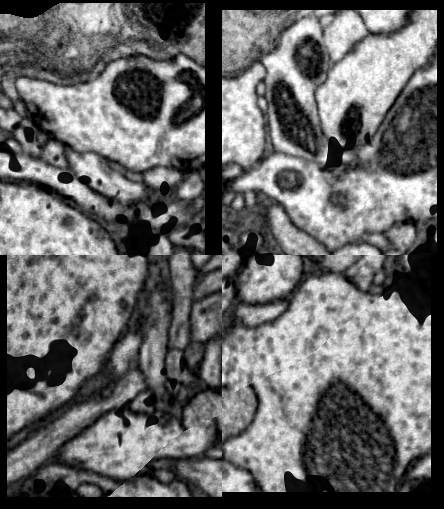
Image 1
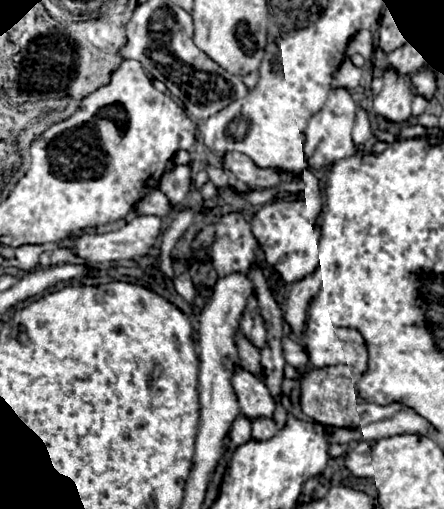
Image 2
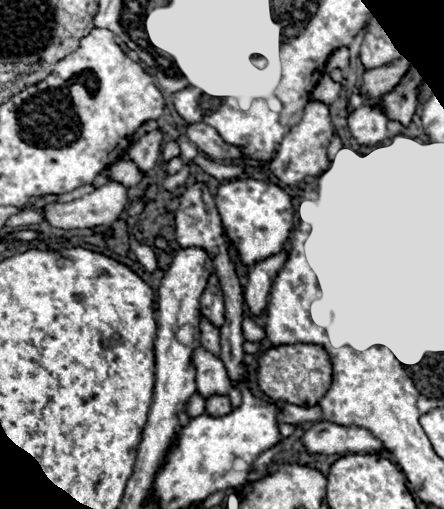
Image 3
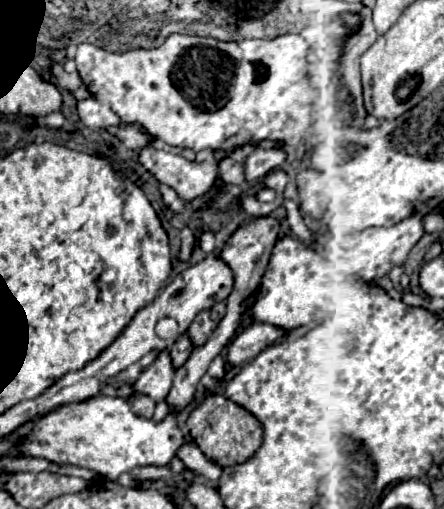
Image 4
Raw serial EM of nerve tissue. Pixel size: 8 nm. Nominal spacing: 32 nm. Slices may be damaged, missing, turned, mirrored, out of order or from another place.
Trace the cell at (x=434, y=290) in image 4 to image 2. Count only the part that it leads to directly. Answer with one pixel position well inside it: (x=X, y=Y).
(x=394, y=103)

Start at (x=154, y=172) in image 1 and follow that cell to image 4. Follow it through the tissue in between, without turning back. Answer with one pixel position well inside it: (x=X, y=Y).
(x=232, y=173)

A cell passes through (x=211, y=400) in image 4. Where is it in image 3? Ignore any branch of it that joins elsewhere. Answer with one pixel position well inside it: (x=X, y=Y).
(x=301, y=373)

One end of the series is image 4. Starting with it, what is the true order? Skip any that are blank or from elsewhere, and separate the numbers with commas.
4, 3, 2, 1

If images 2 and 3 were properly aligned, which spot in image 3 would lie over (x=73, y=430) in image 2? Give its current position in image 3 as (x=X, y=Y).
(x=28, y=395)

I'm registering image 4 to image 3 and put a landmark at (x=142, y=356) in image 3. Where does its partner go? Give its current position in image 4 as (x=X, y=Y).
(x=119, y=316)

